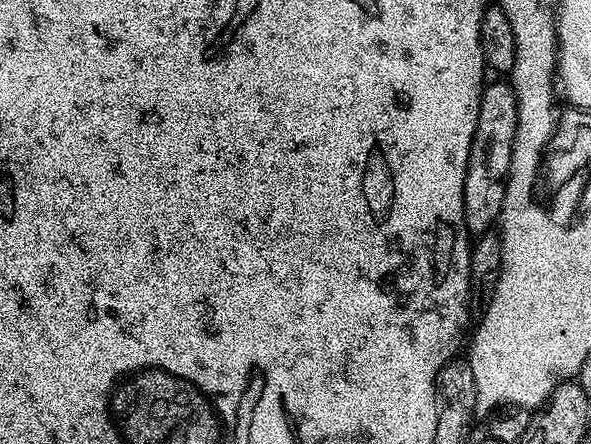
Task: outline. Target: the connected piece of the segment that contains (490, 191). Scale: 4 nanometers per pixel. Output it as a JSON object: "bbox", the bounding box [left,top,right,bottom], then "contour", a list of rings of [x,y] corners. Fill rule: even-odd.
{"bbox":[464,79,518,239],"contour":[[[506,79],[494,80],[482,90],[480,115],[476,119],[476,131],[468,151],[468,171],[464,175],[464,223],[467,233],[474,239],[491,232],[499,224],[518,130],[518,97],[514,94],[514,86]]]}

